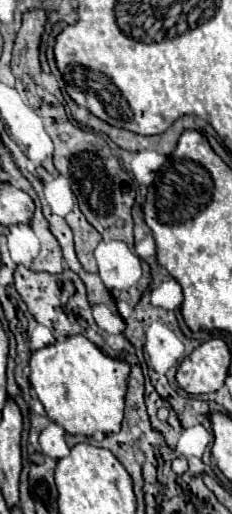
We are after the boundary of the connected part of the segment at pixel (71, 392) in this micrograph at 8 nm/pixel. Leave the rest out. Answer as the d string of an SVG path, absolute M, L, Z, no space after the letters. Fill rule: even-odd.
M83 334L67 336L63 342L55 342L51 346L45 346L31 354L29 360L29 382L37 398L41 400L47 418L59 424L69 434L83 434L91 436L95 430L101 430L105 434L119 432L121 420L123 420L123 408L125 408L125 392L127 392L127 376L129 376L129 364L121 360L113 360L105 356L93 342L89 342Z

